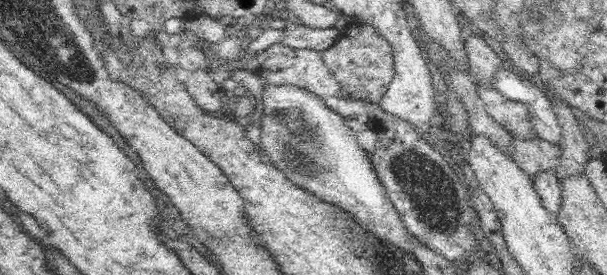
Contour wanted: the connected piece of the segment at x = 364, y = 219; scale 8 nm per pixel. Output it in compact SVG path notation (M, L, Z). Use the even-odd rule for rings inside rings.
M292 84L269 85L263 88L263 105L264 116L259 145L266 151L270 157L269 161L278 170L302 189L317 195L325 203L334 204L348 212L352 218L356 219L356 222L378 239L413 254L418 241L410 242L416 238L407 231L398 211L390 202L388 192L378 179L368 154L358 143L356 132L346 125L344 118L338 112L330 109L326 102L315 93Z

